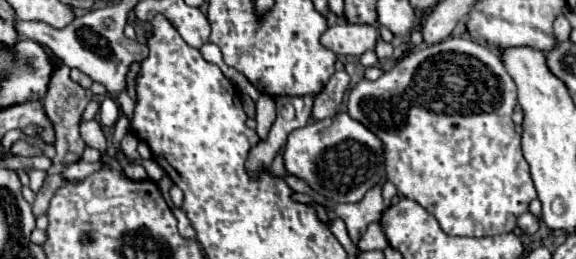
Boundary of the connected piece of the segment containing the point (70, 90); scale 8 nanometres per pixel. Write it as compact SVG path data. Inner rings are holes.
M42 44L42 48L44 48L44 52L48 54L50 62L54 64L54 72L52 72L52 76L50 76L48 90L46 90L46 96L44 96L42 104L44 104L44 110L46 110L50 122L56 126L56 142L54 142L54 146L56 146L56 156L52 158L52 166L46 170L44 186L40 188L40 192L36 194L36 202L32 204L36 216L40 216L40 214L44 214L44 212L48 210L48 204L50 204L54 192L66 184L64 168L70 166L70 164L74 164L74 162L80 162L80 160L82 160L82 152L84 152L86 144L84 144L82 138L80 138L78 124L80 124L80 120L82 120L82 114L84 114L86 104L92 100L92 90L90 90L90 88L82 88L80 84L76 84L76 82L70 78L70 68L68 68L64 62L60 62L60 58L56 58L56 54L50 52L50 48L46 48L44 44Z

